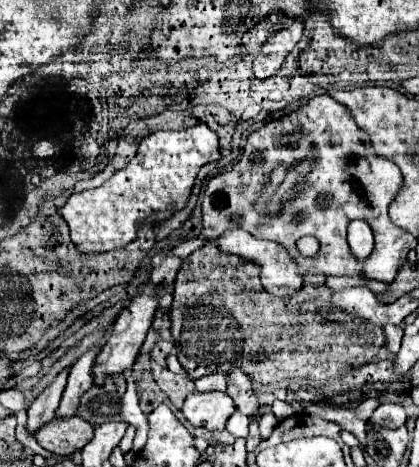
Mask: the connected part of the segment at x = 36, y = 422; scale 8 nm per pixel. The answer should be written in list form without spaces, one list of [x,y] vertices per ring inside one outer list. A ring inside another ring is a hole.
[[[63,370],[51,386],[47,386],[39,396],[37,400],[29,406],[27,410],[27,432],[31,436],[35,436],[35,432],[39,432],[39,428],[43,428],[45,424],[49,424],[55,416],[55,408],[59,406],[59,400],[61,400],[61,394],[63,394],[63,386],[67,384],[67,374],[69,370]]]

